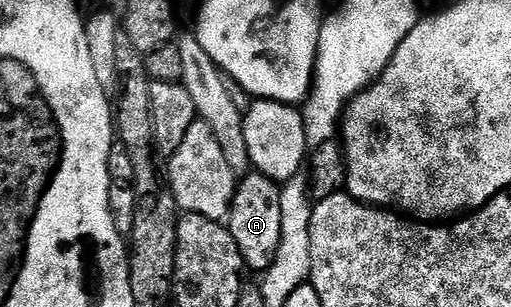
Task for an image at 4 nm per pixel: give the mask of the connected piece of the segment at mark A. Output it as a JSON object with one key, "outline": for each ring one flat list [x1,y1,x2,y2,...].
{"outline":[[258,172,246,173,236,183,231,210,227,217,227,227,233,236,235,247,239,250,244,265,257,274,264,273,275,259,280,247,281,204,278,183,269,180]]}

